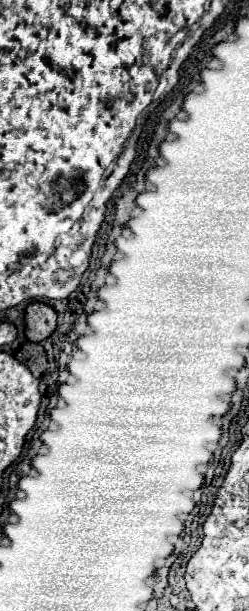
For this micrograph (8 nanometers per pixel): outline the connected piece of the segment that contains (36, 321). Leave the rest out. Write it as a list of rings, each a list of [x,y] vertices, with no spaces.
[[[30,302],[24,314],[24,324],[26,324],[26,340],[28,342],[42,342],[46,340],[54,328],[56,328],[56,312],[40,302]]]

